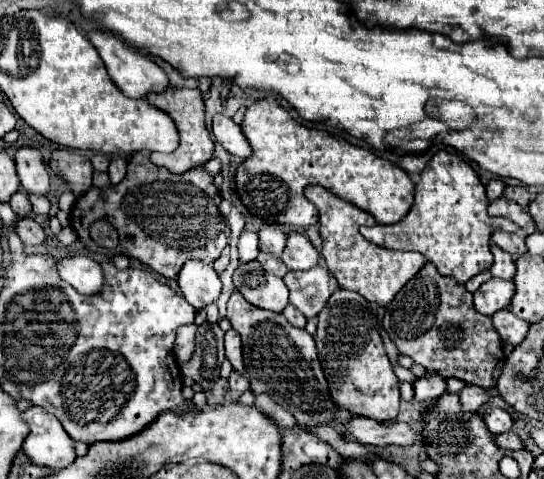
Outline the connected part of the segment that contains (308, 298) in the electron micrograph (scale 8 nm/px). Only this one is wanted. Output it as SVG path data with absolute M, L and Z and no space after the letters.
M315 265L309 271L289 271L283 281L289 287L289 303L307 319L317 317L331 297L329 271L321 265Z

